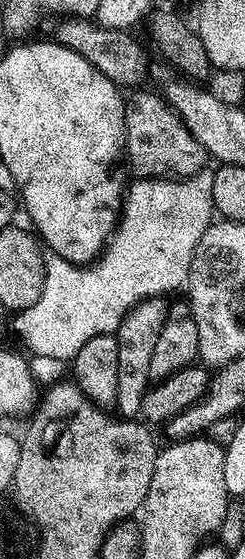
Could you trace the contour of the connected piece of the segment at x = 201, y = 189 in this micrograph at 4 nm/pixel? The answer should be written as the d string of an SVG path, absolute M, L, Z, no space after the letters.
M206 168L199 171L198 174L190 174L188 176L141 176L136 180L137 183L128 187L127 193L123 198L123 209L117 228L113 233L112 239L108 246L105 247L100 258L92 264L84 266L74 266L72 262L68 262L65 258L56 256L46 257L45 260L45 279L43 280L43 296L39 296L39 300L35 300L35 304L31 304L31 308L20 311L16 315L17 332L25 341L25 346L33 354L38 354L41 358L58 358L59 361L68 363L79 352L79 348L83 348L83 344L87 344L87 340L91 340L91 336L99 336L100 334L113 334L119 328L119 324L126 311L134 303L144 298L164 295L167 290L177 290L186 285L189 280L189 269L191 268L191 260L193 259L193 249L199 244L199 240L203 236L205 229L211 225L215 218L213 201L211 200L211 180L213 179L213 170Z

